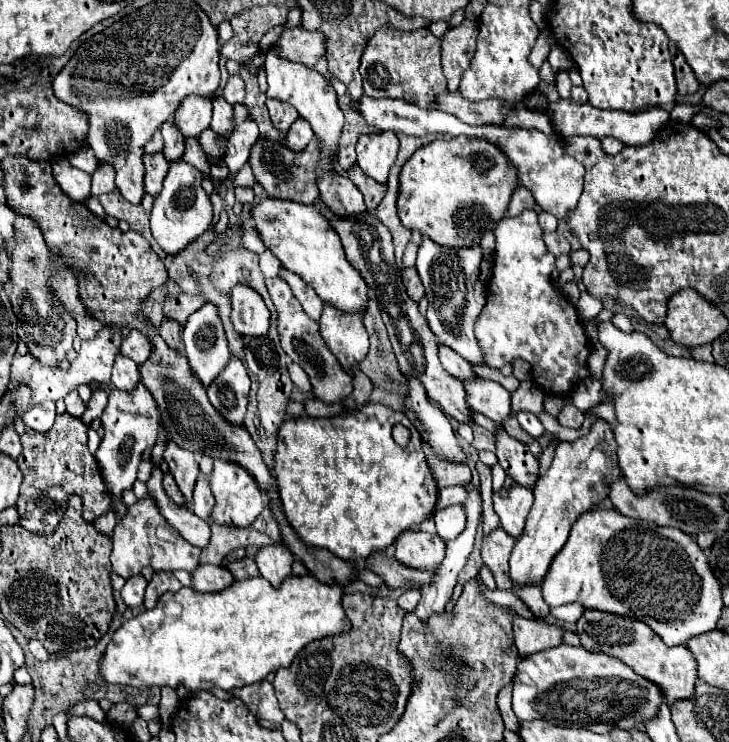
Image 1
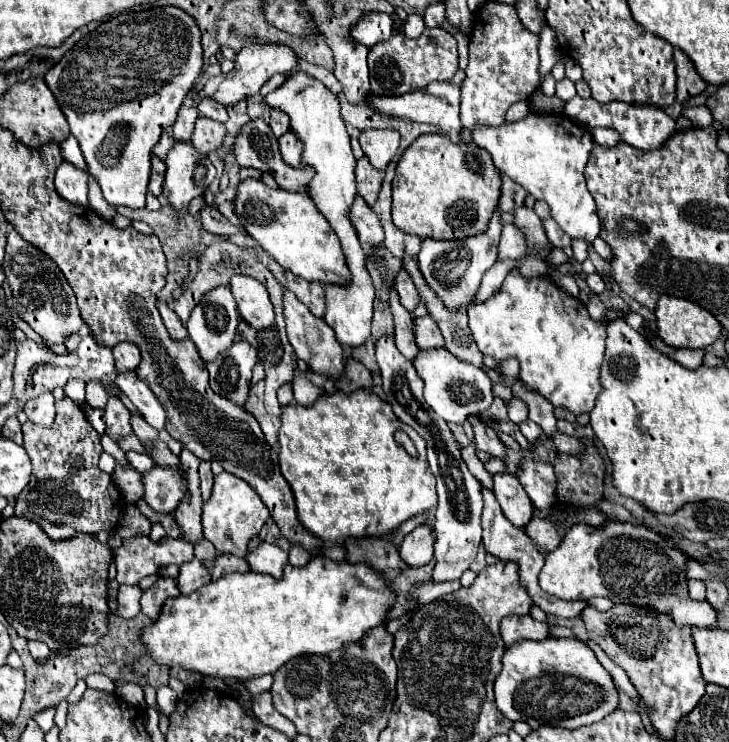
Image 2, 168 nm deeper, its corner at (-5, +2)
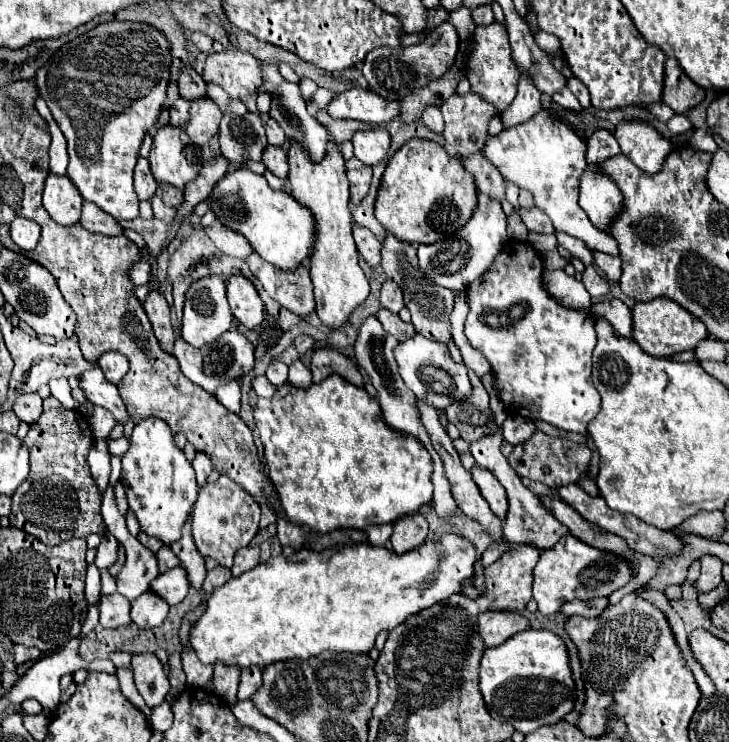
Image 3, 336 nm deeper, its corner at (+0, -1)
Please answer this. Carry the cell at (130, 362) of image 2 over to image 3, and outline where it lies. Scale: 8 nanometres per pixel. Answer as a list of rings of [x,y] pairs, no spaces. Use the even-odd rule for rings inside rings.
[[[109,352],[109,354],[103,354],[99,360],[97,360],[97,366],[103,370],[105,378],[111,382],[111,384],[117,384],[129,370],[129,362],[123,354],[117,354],[117,352]]]

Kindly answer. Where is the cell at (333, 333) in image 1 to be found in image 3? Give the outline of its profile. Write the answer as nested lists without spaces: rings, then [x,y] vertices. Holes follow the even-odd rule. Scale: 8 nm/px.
[[[333,144],[329,158],[321,166],[313,166],[301,150],[289,148],[289,182],[293,186],[293,198],[311,210],[315,218],[315,242],[311,252],[311,280],[315,286],[317,316],[329,328],[341,328],[355,306],[359,306],[369,294],[369,282],[357,264],[357,248],[351,236],[351,212],[349,212],[349,182],[345,178],[345,160],[339,152],[339,144]]]

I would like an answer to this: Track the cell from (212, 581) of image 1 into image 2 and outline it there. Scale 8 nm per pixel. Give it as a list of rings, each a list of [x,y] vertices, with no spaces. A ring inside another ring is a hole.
[[[194,559],[186,565],[180,565],[178,587],[180,587],[182,595],[190,595],[190,593],[198,591],[202,585],[210,583],[210,581],[212,581],[212,575],[210,575],[210,571],[206,569],[206,565],[202,561]]]

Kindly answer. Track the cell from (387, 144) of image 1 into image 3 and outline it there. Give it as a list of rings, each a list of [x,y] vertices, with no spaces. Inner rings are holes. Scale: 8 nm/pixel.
[[[385,128],[363,130],[353,136],[353,154],[363,164],[375,166],[385,158],[389,144],[391,144],[391,138]]]

